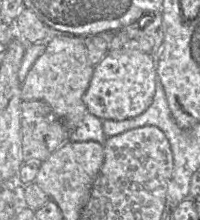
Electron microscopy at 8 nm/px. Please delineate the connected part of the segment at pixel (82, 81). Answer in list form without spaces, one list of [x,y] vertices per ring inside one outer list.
[[[59,35],[51,39],[21,83],[21,99],[46,102],[69,132],[81,124],[87,113],[83,95],[89,86],[94,67],[88,61],[85,40],[70,35]]]

